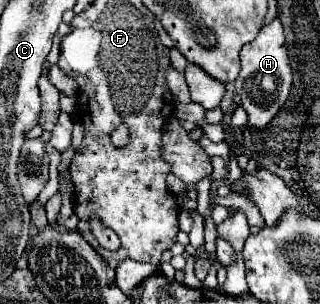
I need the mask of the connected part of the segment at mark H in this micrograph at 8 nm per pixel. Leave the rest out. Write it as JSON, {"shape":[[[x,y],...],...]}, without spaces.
{"shape":[[[279,19],[267,23],[259,35],[241,49],[241,73],[235,79],[235,91],[241,97],[241,107],[247,111],[249,125],[263,129],[277,115],[291,93],[293,69],[289,63],[287,41],[283,35],[283,25]]]}

